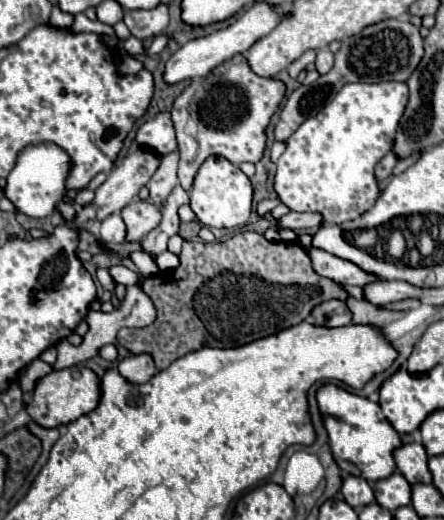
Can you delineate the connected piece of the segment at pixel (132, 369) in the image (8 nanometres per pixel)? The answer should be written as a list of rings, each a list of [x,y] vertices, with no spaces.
[[[132,355],[132,357],[126,357],[120,361],[118,373],[128,383],[140,385],[140,383],[150,381],[156,375],[156,367],[154,367],[154,361],[150,355]]]

